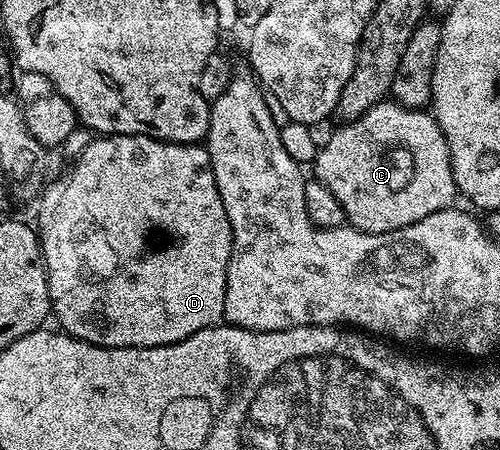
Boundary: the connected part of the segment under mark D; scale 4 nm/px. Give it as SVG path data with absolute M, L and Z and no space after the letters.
M110 134L94 137L83 152L72 159L73 167L61 179L50 181L42 190L37 210L35 229L41 240L41 255L45 257L45 275L49 281L49 304L56 325L72 338L90 342L93 346L115 348L151 348L166 346L187 340L203 328L218 325L225 317L225 285L227 264L233 247L231 224L227 220L227 208L219 196L215 184L215 172L211 168L208 149L201 144L188 142L161 142L145 134Z

